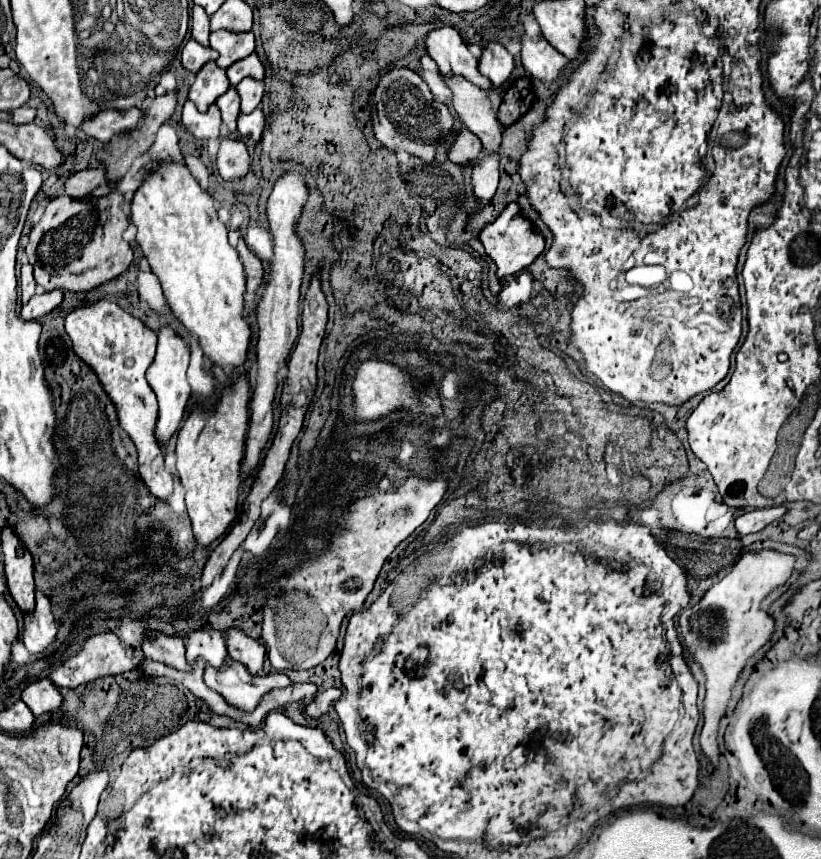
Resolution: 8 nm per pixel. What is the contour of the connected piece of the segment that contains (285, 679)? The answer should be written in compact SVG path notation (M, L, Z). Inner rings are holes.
M230 661L226 667L222 667L218 671L210 665L206 665L204 683L210 689L218 691L226 699L226 703L230 703L232 707L238 707L240 711L250 713L258 707L258 703L260 703L260 699L264 699L264 695L268 695L272 689L290 687L292 679L284 673L252 677L244 665L240 665L238 661Z

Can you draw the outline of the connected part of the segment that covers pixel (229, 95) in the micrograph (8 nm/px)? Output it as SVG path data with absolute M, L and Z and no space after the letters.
M230 87L224 95L220 95L216 99L216 105L222 113L222 121L228 125L228 129L234 133L236 131L236 117L238 117L238 91L234 91L234 87Z

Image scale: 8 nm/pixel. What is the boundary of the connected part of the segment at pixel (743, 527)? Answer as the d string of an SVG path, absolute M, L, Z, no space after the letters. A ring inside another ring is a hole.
M784 505L780 507L770 507L770 509L754 509L754 511L746 511L736 519L736 529L740 535L750 535L750 533L758 533L760 529L764 529L768 523L780 519L788 509Z

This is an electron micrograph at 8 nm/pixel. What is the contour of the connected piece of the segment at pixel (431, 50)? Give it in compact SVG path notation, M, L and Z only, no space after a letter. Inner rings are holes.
M440 27L432 31L426 39L426 49L428 55L438 63L442 75L462 75L476 87L492 89L492 83L480 75L478 61L468 51L468 45L454 27Z

